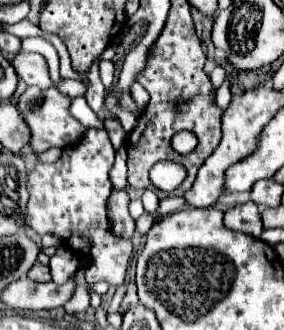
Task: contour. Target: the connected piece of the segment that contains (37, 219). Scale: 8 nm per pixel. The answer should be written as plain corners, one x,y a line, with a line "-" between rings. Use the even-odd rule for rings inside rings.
88,128
82,142
64,148
58,162
36,164
26,182
30,194
26,204
26,226
30,226
40,236
54,234
64,240
64,246
82,258
88,284
100,280
106,280
112,286
122,284
128,262
132,258
132,238
116,236
108,218
112,164
114,148
106,130

